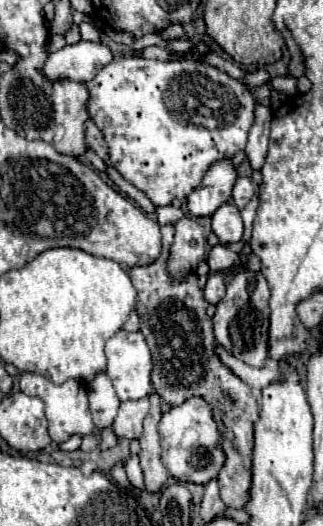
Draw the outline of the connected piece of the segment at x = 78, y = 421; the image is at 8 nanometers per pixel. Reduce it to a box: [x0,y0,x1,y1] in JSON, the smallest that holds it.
[20,373,94,443]

